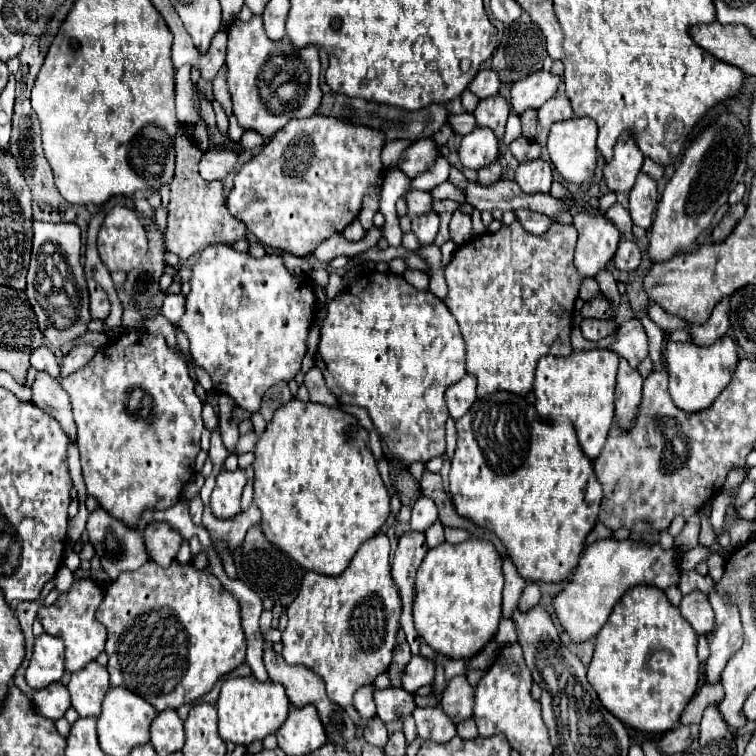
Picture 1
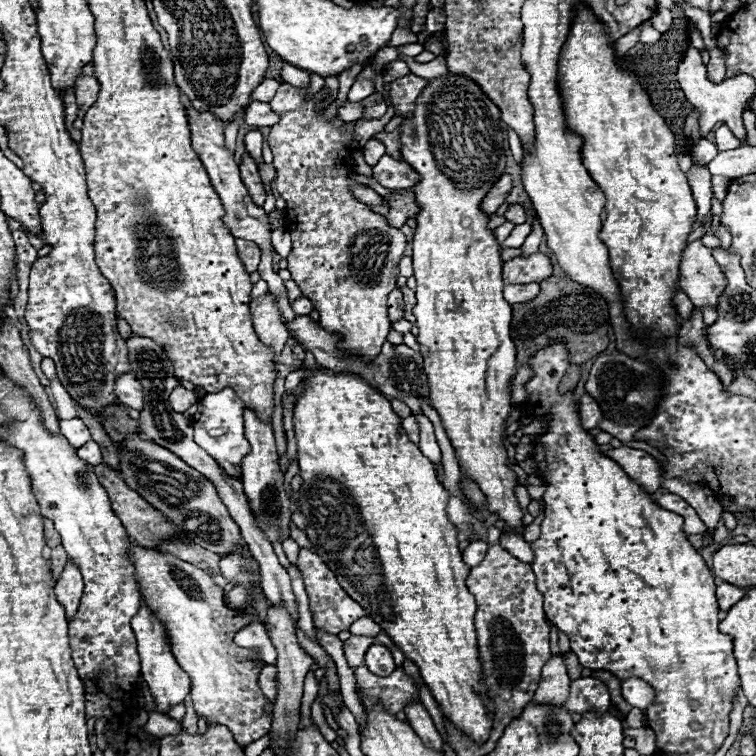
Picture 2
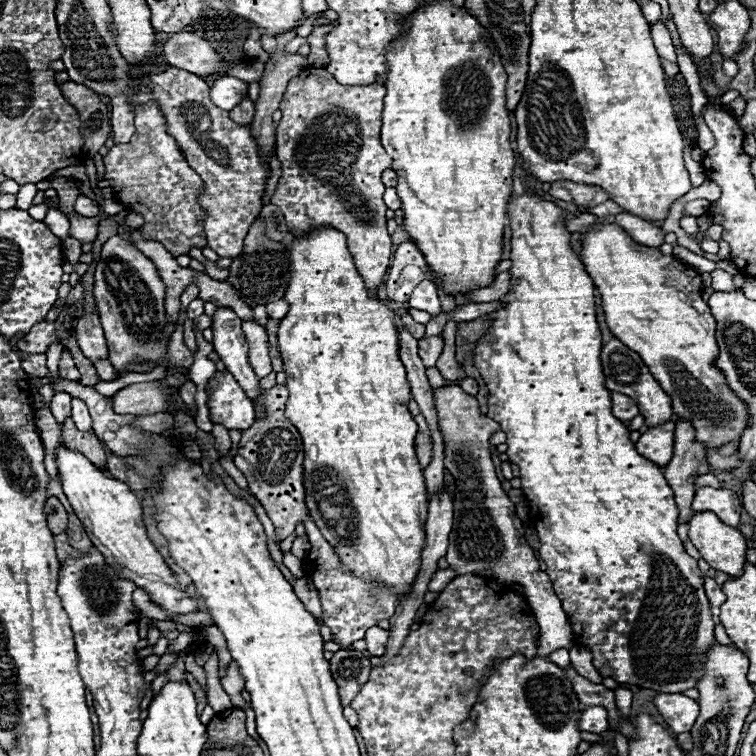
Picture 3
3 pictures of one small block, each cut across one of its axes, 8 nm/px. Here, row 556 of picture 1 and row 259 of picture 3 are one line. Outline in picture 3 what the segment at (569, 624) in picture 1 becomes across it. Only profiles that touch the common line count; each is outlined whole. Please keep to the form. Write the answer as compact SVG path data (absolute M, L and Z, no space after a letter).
M598 218L598 224L590 226L582 236L580 258L602 296L602 308L610 332L630 350L638 352L640 358L648 364L654 378L672 398L674 414L690 420L696 428L696 438L706 446L722 446L740 438L742 430L748 424L748 408L734 396L734 392L730 392L730 388L726 388L726 378L722 378L722 372L714 368L714 360L718 358L718 346L714 338L716 322L710 308L706 308L708 304L700 298L700 274L682 264L678 282L678 278L674 278L674 268L678 266L676 258L664 256L660 248L648 248L634 242L618 224L610 224L606 222L606 218Z

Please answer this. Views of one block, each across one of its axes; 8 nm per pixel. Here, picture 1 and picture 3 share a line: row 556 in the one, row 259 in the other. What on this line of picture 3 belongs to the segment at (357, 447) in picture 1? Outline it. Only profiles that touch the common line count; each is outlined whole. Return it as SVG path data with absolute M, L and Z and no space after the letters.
M318 228L312 234L304 238L294 238L290 246L290 284L286 290L284 300L290 302L288 314L282 318L278 328L278 348L280 356L284 360L284 372L288 376L286 388L290 392L286 402L286 418L298 428L302 442L304 442L304 490L306 490L306 506L310 510L310 518L320 528L322 536L334 546L342 566L350 570L354 576L360 576L366 582L382 582L392 592L398 594L398 598L406 598L412 590L410 586L416 580L416 574L420 570L420 556L424 548L424 522L428 514L428 496L426 496L426 484L424 484L424 470L418 464L416 452L414 452L414 438L416 438L416 422L408 410L408 398L410 398L410 384L406 380L404 366L398 358L398 332L394 326L394 312L386 306L386 302L374 298L364 288L364 282L360 274L356 272L354 260L346 248L346 236L340 234L334 228Z

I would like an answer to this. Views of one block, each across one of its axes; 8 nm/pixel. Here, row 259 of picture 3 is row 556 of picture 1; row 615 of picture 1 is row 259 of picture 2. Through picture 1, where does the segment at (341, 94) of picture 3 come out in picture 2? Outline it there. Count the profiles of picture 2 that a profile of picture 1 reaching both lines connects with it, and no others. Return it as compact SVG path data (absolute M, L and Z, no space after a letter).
M284 82L284 84L278 88L278 92L276 92L276 96L272 98L272 102L270 102L272 110L280 116L280 122L270 128L268 142L270 142L272 154L274 154L274 162L272 162L272 164L274 164L274 168L276 168L276 182L274 182L274 186L276 186L276 190L280 192L280 196L286 200L286 226L288 226L288 232L292 234L292 252L290 252L290 256L288 256L288 270L290 270L290 274L292 274L292 280L300 286L302 296L306 296L308 300L312 300L312 302L314 302L314 308L320 312L320 324L322 324L322 328L326 328L328 332L340 332L340 334L342 334L342 346L340 346L340 348L346 350L346 352L354 352L354 354L358 354L358 356L364 356L366 360L372 360L372 356L378 356L378 354L380 354L380 348L382 348L382 344L386 342L386 336L388 336L388 332L390 332L390 320L388 320L388 314L386 314L386 296L396 288L396 278L400 276L400 274L398 274L398 260L400 260L402 254L404 254L406 236L404 236L398 228L390 226L388 220L386 220L386 216L382 216L382 214L370 210L364 202L356 200L354 194L352 194L352 190L350 190L350 186L356 184L356 180L354 180L352 174L350 174L350 172L354 170L354 158L352 158L350 146L352 146L352 142L354 142L354 128L356 128L356 124L358 124L360 120L356 120L356 122L344 122L344 120L340 120L340 118L326 120L324 108L318 112L318 110L316 110L316 104L322 102L322 100L326 100L330 92L328 92L326 88L322 88L322 90L316 92L310 100L306 98L306 92L308 92L308 86L306 86L306 88L296 88L296 86L290 86L290 84Z

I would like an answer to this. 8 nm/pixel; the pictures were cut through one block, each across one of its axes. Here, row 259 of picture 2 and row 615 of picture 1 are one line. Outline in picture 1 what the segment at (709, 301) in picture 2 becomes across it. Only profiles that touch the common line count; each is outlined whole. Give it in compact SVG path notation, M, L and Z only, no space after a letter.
M696 590L696 592L690 592L688 596L684 596L682 604L680 604L680 612L698 634L708 634L714 626L714 612L712 612L708 596L704 592Z

